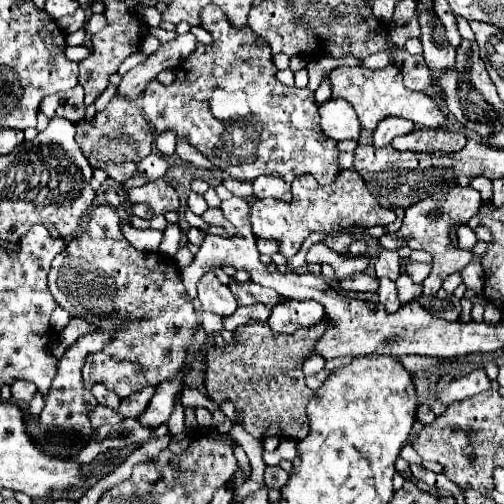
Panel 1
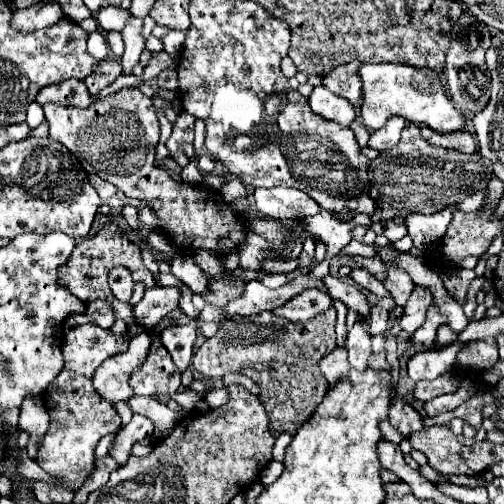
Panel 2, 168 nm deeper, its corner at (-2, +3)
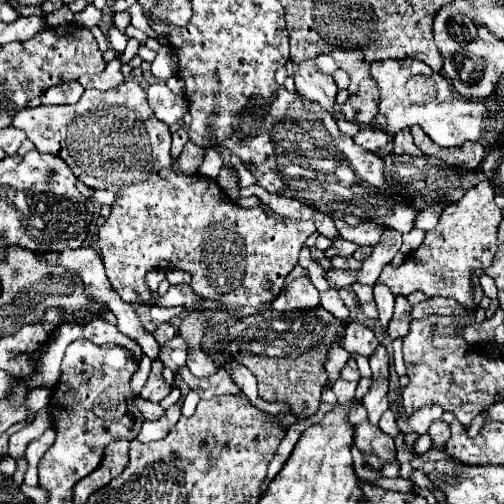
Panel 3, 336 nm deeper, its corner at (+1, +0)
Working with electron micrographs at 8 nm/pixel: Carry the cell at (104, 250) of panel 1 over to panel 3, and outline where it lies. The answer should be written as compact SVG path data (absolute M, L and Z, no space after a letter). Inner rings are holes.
M155 362L153 368L151 368L151 374L149 374L149 378L147 378L147 382L145 382L145 386L143 386L141 394L139 394L143 400L161 402L171 392L169 384L163 382L163 374L161 372L163 372L163 366L159 362Z

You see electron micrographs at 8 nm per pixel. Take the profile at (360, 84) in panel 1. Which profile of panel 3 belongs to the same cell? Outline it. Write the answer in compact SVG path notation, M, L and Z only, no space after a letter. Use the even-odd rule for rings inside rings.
M383 60L371 64L371 76L381 88L379 112L387 116L387 132L397 134L403 128L421 126L429 138L443 148L463 146L465 142L481 142L485 126L493 118L483 102L463 100L451 90L445 76L433 72L419 60Z

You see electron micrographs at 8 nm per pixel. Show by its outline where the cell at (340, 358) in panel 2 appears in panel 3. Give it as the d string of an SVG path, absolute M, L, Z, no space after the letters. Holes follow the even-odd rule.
M349 358L347 360L347 364L343 366L343 370L339 372L339 376L343 378L343 380L359 380L359 368L357 368L357 362L353 360L353 358Z

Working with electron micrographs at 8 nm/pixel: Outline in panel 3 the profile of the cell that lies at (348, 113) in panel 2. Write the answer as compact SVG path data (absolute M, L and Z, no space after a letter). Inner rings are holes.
M307 58L307 60L297 60L295 62L295 86L297 92L303 98L315 100L321 104L323 110L335 114L337 112L337 104L335 104L335 94L337 94L337 86L333 82L333 76L323 74L317 68L315 58Z

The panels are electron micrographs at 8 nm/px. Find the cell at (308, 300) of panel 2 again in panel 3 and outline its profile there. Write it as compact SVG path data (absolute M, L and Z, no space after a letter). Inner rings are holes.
M309 276L293 278L291 284L287 284L279 298L273 302L273 310L287 312L287 310L307 310L319 306L319 292L311 284Z

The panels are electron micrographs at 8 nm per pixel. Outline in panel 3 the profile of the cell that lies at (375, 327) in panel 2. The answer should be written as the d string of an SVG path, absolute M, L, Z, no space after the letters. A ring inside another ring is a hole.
M349 322L349 326L345 328L345 336L341 340L343 350L347 350L351 356L359 354L359 356L371 358L371 354L377 350L377 346L379 346L379 342L369 328L365 328L359 322Z

